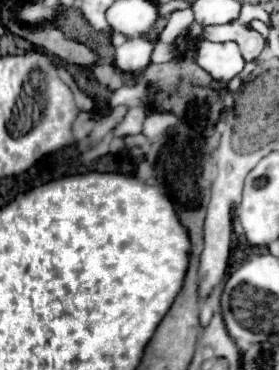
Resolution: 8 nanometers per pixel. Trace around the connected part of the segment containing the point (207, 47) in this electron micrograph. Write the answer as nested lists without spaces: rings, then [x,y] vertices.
[[[202,40],[198,42],[198,50],[196,50],[196,62],[214,78],[220,82],[230,82],[234,76],[238,76],[244,66],[246,60],[242,58],[240,46],[236,42],[208,42]]]

